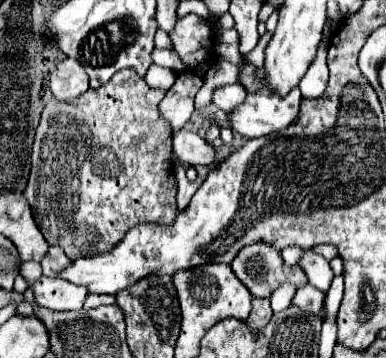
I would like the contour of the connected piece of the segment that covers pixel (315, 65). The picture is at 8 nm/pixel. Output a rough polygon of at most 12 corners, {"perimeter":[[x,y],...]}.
{"perimeter":[[321,43],[315,61],[305,73],[299,89],[305,99],[321,97],[327,87],[325,57]]}

